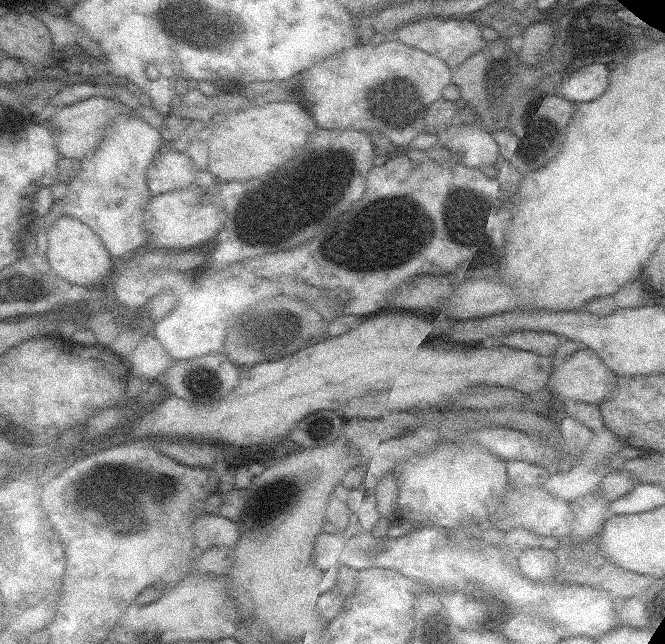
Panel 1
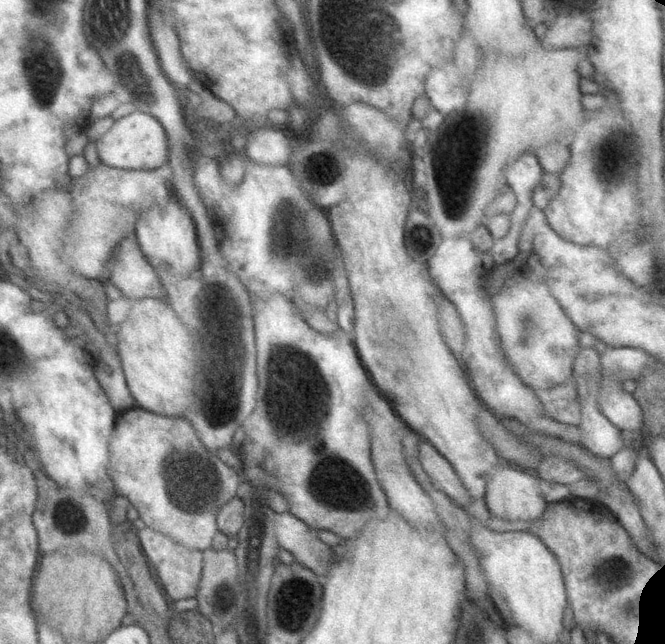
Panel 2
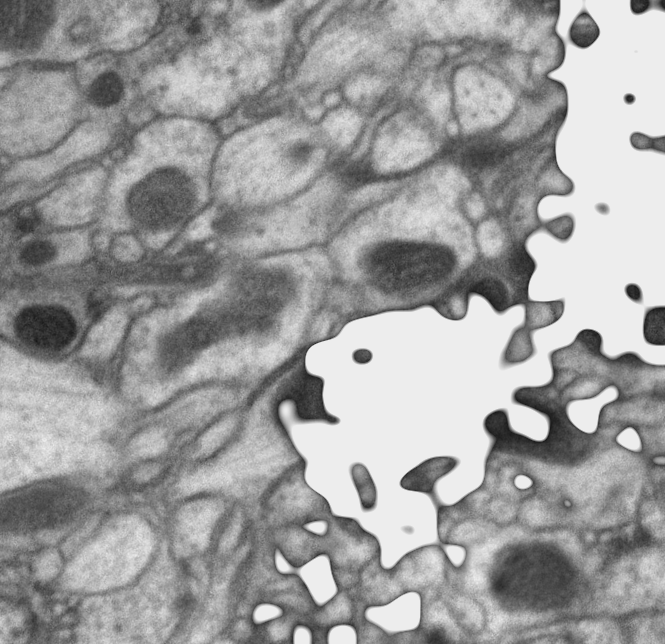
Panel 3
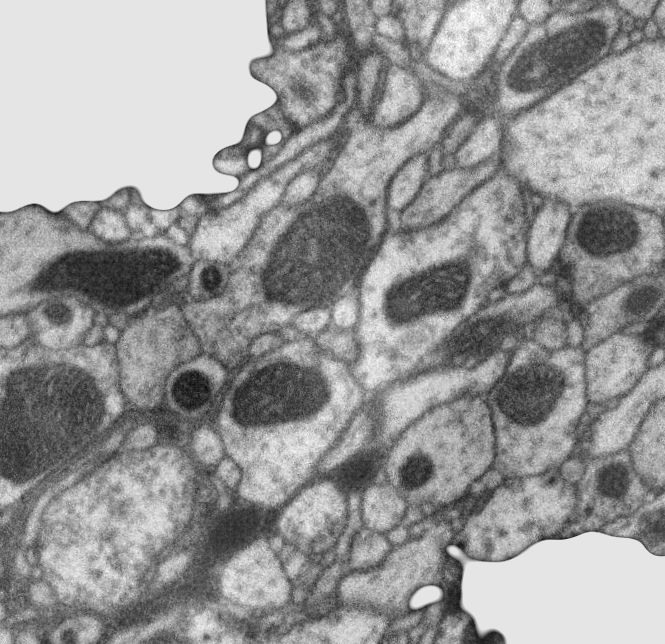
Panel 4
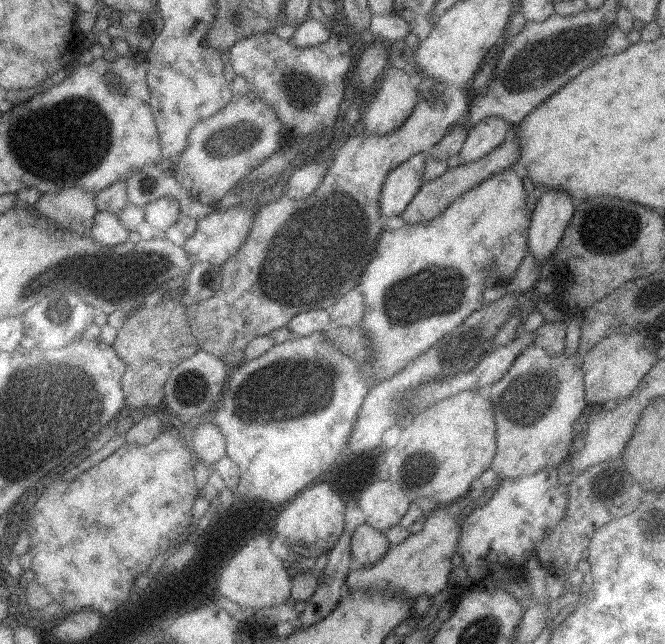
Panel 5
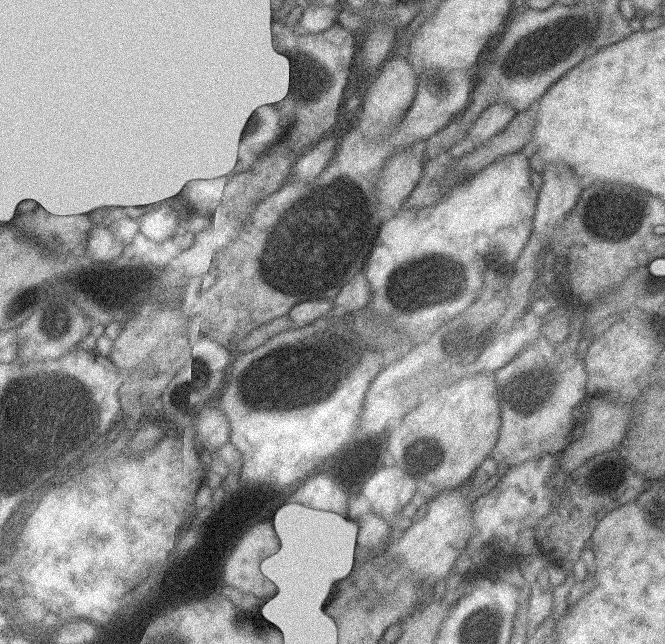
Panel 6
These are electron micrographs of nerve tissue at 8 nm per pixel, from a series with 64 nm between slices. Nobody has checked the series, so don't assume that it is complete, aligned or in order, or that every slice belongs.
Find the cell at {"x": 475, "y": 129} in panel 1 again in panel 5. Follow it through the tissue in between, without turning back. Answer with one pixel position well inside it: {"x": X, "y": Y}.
{"x": 555, "y": 209}

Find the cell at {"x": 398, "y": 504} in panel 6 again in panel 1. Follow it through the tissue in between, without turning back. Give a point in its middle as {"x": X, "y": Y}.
{"x": 171, "y": 168}

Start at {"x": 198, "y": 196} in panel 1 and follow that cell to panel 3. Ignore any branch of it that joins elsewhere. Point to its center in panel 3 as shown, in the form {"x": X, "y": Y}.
{"x": 404, "y": 141}

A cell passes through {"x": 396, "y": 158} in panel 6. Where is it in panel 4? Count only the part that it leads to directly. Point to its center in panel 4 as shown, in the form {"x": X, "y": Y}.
{"x": 403, "y": 192}

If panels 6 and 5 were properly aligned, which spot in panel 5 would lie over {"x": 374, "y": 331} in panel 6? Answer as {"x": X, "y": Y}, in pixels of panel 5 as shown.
{"x": 371, "y": 343}

